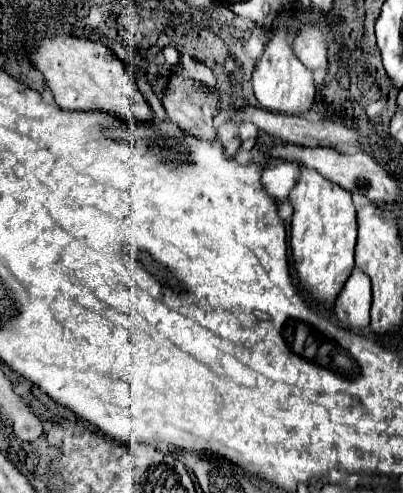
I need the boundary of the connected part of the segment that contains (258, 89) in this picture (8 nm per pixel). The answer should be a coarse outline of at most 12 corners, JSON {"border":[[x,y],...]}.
{"border":[[277,28],[253,72],[257,102],[299,116],[315,98],[313,72]]}

